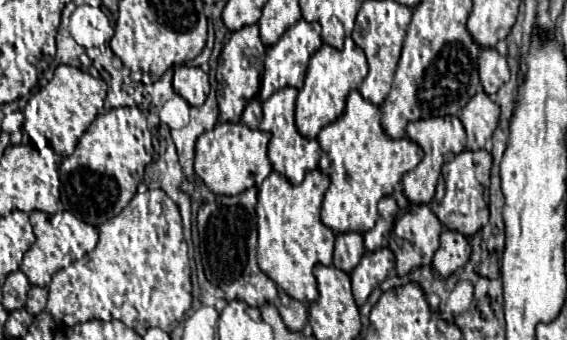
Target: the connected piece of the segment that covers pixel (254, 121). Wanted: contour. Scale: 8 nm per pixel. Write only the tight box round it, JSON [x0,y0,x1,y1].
[241,100,263,128]

